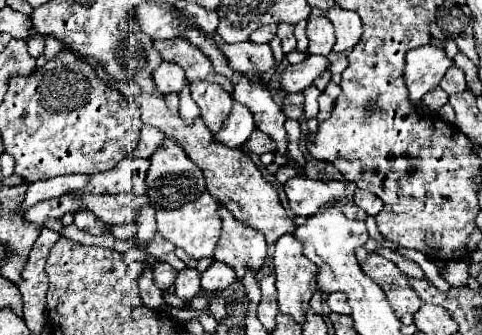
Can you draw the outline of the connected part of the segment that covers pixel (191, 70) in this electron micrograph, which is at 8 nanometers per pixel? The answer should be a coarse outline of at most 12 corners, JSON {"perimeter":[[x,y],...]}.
{"perimeter":[[183,38],[157,40],[165,62],[179,64],[189,82],[231,82],[215,74],[209,58]]}

